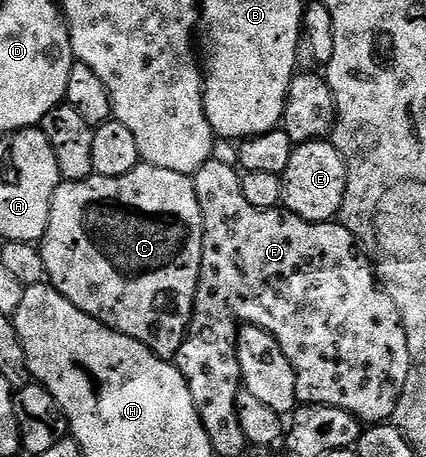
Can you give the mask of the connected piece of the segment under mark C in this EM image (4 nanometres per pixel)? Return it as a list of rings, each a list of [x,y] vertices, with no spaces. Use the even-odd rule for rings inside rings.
[[[140,162],[132,172],[121,178],[105,178],[93,174],[87,180],[61,182],[53,194],[53,202],[49,210],[49,226],[41,241],[41,251],[47,271],[47,280],[51,287],[65,298],[69,298],[69,302],[73,302],[73,306],[77,306],[77,310],[89,314],[105,327],[112,328],[115,332],[120,332],[141,342],[162,360],[174,361],[175,356],[181,350],[183,339],[187,337],[187,327],[191,325],[191,315],[195,309],[195,295],[201,274],[201,254],[203,253],[201,206],[197,202],[195,181],[191,176],[177,174],[177,170],[161,170],[152,164]]]

